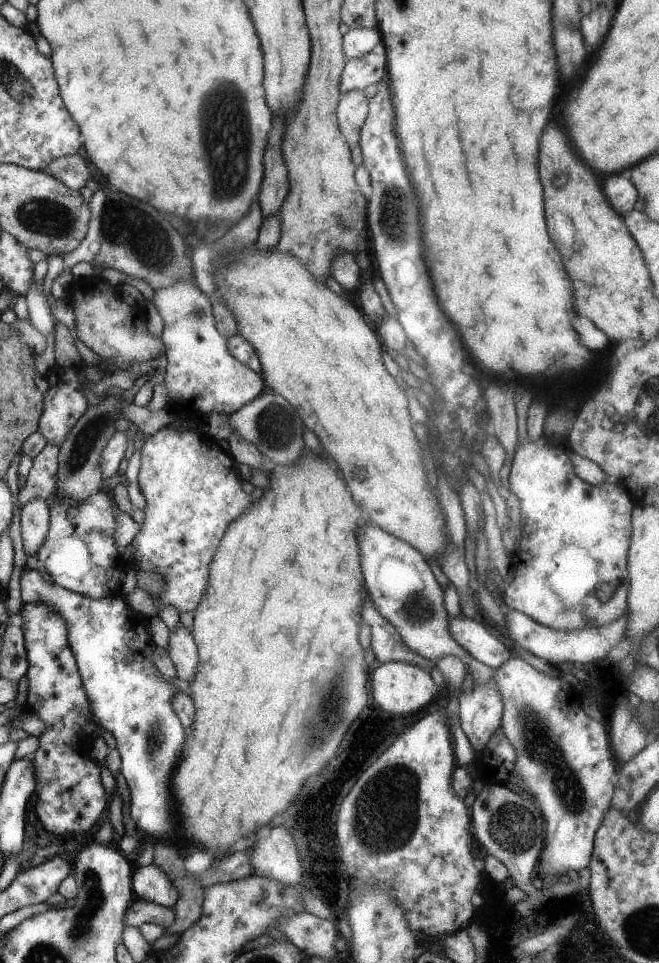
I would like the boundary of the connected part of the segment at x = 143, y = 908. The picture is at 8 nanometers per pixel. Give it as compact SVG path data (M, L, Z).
M133 900L133 904L129 904L123 916L125 927L137 927L139 924L149 923L166 929L173 924L173 920L175 920L175 912L172 908L143 902L143 900Z

